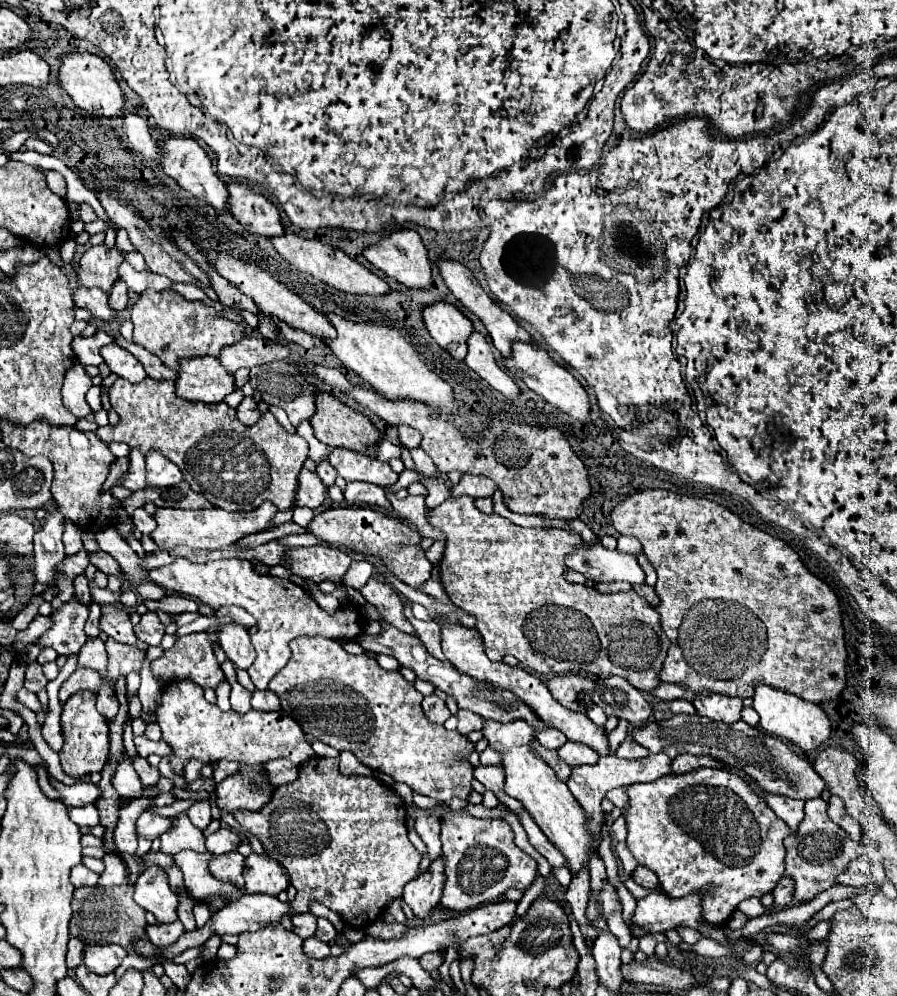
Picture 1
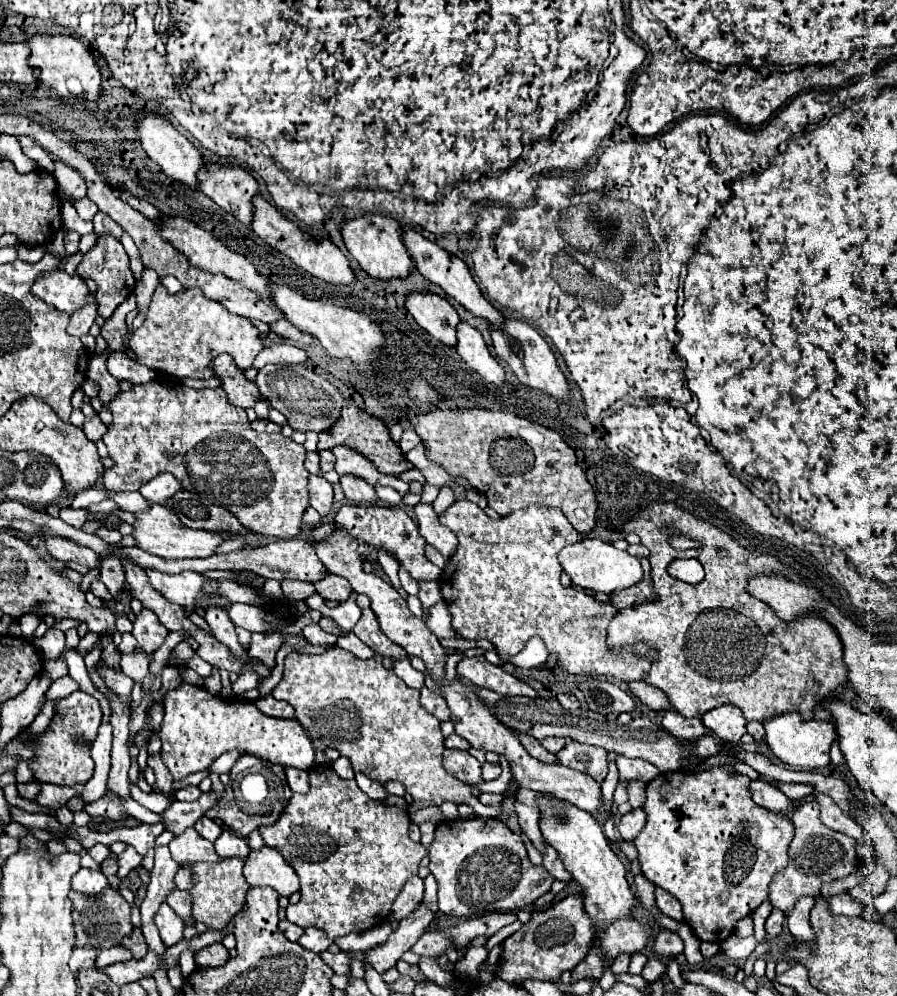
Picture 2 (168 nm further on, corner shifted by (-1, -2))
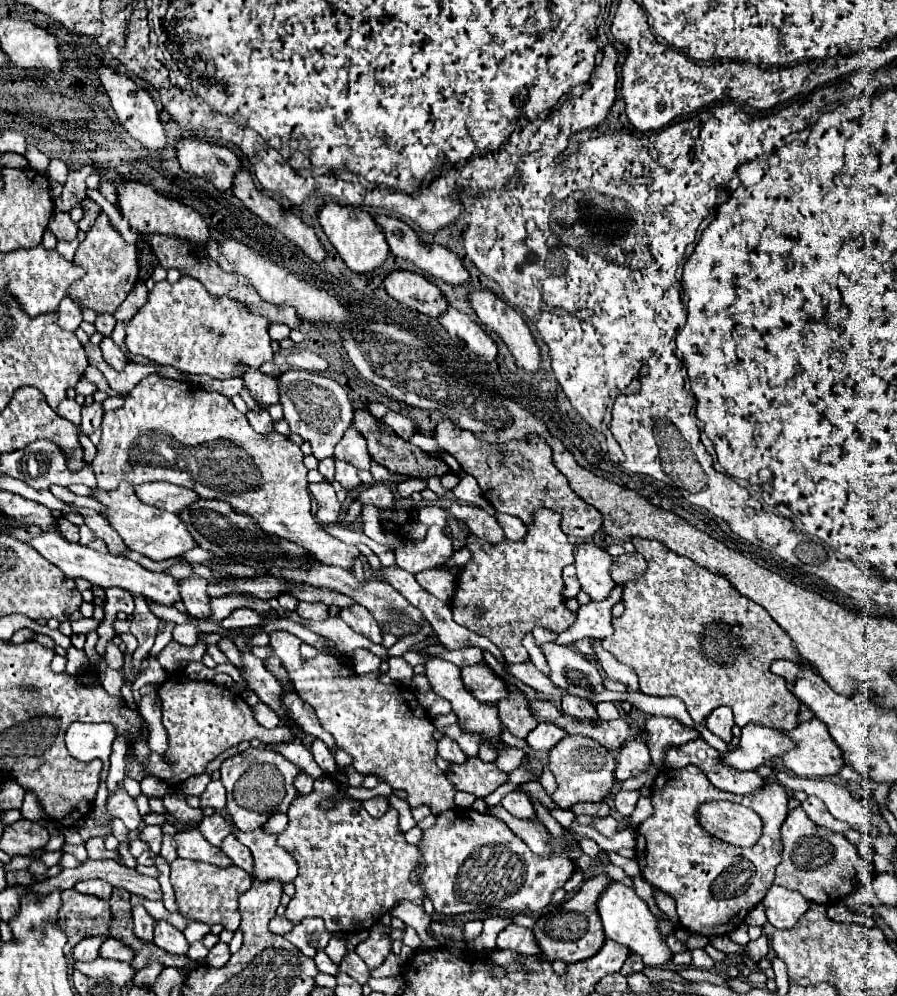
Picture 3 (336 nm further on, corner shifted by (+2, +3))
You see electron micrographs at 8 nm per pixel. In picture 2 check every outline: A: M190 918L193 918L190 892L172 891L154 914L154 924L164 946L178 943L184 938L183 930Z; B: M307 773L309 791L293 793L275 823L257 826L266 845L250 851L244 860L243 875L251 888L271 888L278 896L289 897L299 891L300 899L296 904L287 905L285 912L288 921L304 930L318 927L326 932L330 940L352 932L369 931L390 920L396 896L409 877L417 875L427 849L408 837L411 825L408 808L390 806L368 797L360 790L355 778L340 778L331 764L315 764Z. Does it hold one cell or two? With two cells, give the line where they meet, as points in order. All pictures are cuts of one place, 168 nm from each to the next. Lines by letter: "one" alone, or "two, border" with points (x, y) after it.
A: two, border (164, 902), (175, 913), (184, 924)
B: two, border (265, 846), (273, 847), (291, 866), (298, 878), (299, 890)

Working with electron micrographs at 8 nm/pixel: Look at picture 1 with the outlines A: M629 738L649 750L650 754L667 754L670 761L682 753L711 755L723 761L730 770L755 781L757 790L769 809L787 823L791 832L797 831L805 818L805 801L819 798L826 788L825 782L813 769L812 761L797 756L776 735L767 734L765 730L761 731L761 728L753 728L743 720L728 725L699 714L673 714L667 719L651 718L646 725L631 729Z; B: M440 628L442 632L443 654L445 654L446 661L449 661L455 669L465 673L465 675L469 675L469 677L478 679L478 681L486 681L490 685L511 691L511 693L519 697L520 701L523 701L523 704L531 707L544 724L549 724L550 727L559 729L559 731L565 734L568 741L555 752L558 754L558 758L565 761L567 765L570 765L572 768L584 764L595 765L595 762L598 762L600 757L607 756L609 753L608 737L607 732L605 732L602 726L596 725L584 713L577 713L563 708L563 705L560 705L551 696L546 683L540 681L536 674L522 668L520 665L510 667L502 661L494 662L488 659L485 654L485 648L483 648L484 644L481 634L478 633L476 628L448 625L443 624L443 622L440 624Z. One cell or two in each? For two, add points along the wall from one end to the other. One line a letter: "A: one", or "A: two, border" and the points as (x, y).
A: two, border (761, 793), (783, 794), (804, 802)
B: two, border (568, 741), (571, 740), (588, 745), (600, 756)

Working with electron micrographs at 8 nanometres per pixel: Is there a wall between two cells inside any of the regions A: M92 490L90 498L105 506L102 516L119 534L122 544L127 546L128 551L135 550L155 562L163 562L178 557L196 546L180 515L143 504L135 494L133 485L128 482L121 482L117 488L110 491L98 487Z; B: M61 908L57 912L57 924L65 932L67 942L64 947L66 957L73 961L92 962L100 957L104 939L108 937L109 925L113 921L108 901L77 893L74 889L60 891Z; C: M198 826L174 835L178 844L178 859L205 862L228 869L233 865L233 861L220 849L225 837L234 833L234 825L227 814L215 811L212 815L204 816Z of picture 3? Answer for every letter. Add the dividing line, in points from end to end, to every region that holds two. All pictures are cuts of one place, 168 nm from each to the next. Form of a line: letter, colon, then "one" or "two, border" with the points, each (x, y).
A: one
B: two, border (103, 939), (97, 935), (84, 937), (72, 948), (71, 957)
C: two, border (198, 828), (200, 833), (219, 849)

